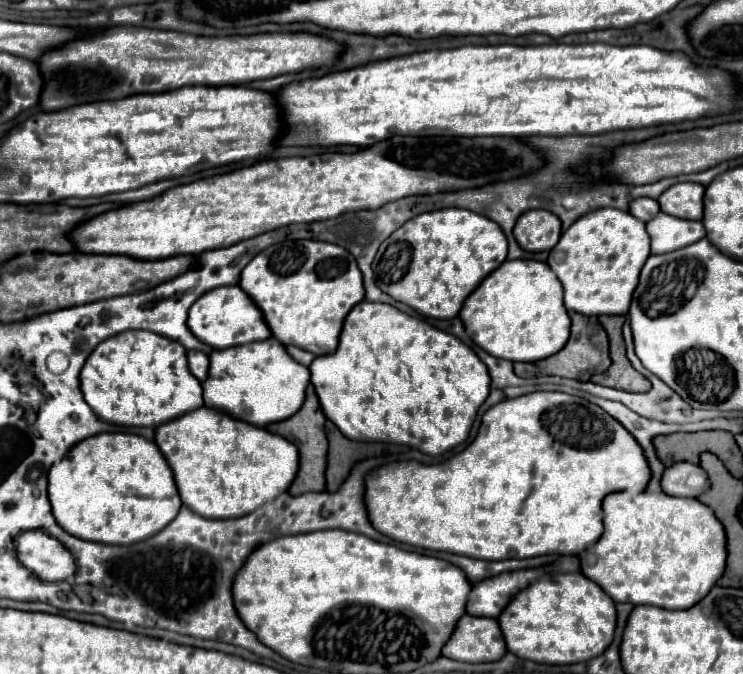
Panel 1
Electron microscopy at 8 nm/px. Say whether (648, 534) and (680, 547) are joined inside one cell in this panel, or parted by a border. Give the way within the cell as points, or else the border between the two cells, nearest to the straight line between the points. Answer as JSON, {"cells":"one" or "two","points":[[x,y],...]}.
{"cells":"one","points":[[663,528],[674,534]]}

